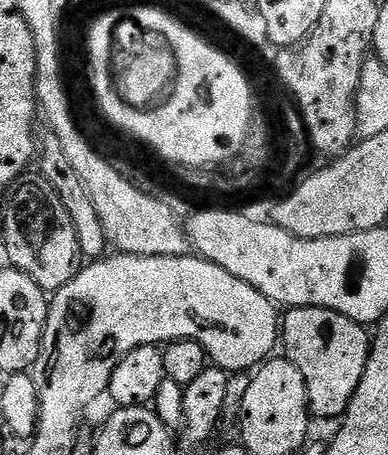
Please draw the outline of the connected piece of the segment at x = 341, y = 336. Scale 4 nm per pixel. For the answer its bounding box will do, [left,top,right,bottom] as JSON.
[279,306,371,419]

